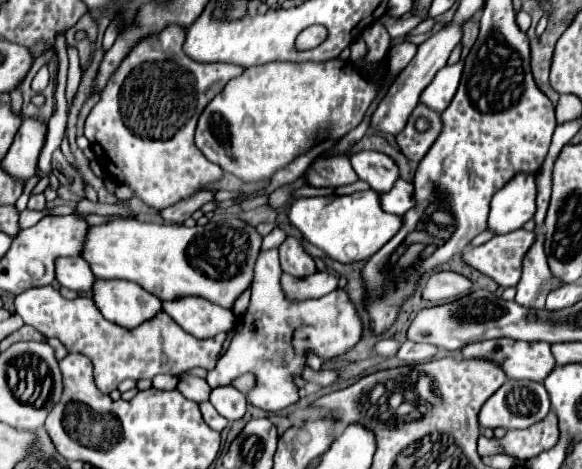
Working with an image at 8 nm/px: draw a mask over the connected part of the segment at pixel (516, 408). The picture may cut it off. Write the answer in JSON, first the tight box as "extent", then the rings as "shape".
{"extent":[480,381,550,429],"shape":[[[506,381],[480,409],[480,427],[504,427],[504,429],[526,429],[542,421],[550,411],[550,397],[542,383],[536,381]]]}

